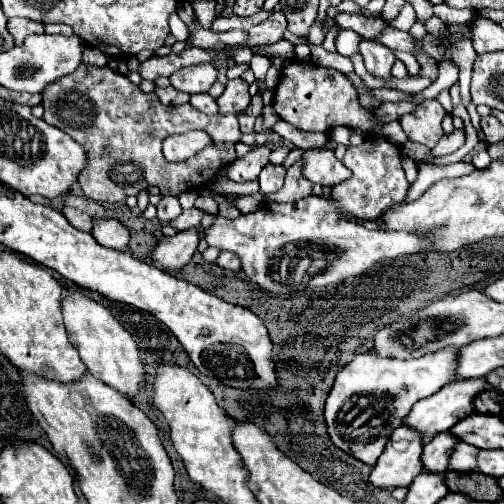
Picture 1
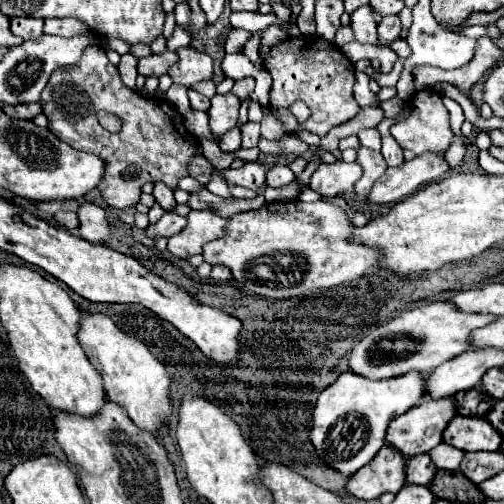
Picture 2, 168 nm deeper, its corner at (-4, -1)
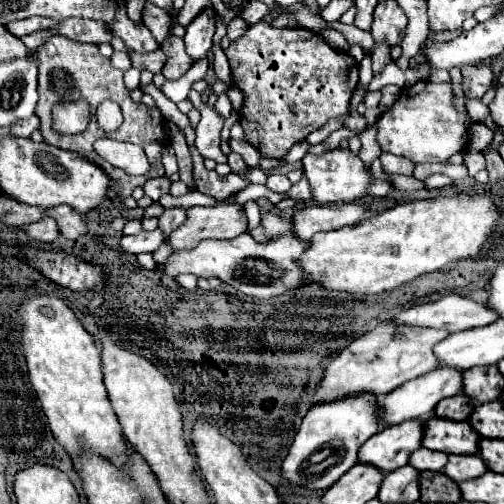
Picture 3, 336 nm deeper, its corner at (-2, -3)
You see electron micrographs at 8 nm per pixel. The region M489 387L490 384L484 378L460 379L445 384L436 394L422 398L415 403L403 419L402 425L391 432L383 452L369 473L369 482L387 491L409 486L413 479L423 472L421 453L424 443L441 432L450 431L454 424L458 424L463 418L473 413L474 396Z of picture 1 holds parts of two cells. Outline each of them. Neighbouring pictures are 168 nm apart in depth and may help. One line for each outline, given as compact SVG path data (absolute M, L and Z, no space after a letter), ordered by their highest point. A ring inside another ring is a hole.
M460 379L459 381L445 384L439 392L422 398L419 402L411 407L403 419L402 425L416 430L418 435L422 436L422 441L426 442L429 439L438 436L441 432L450 431L454 424L458 424L463 418L474 412L473 398L477 393L489 389L490 384L480 379Z
M403 425L396 428L372 467L369 482L387 491L409 486L423 472L421 453L424 443L416 430Z

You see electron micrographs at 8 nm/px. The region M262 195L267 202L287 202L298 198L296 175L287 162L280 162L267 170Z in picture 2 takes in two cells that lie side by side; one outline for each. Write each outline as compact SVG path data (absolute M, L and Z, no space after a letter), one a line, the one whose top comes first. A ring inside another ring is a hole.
M280 162L267 170L265 187L280 188L296 180L296 175L287 162Z
M293 180L289 185L280 188L265 187L262 189L262 195L267 202L287 202L298 198L297 180Z

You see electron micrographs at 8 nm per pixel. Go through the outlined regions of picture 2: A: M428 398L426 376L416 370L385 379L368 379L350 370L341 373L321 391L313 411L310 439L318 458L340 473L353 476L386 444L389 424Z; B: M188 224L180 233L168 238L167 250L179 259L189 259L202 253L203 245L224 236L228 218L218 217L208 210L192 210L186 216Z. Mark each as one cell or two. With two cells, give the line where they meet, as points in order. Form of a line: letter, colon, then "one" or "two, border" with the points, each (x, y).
A: one
B: one

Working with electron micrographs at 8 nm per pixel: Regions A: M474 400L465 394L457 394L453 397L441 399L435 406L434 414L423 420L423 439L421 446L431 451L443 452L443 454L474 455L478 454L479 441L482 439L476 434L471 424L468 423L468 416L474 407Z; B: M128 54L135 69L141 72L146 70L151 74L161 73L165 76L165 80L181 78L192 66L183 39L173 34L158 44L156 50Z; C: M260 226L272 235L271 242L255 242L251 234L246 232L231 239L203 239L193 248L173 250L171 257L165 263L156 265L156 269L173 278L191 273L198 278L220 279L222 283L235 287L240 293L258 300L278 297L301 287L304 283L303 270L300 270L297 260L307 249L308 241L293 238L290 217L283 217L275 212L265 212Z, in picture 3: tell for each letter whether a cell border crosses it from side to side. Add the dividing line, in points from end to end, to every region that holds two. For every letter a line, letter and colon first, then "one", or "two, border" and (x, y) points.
A: two, border (433, 415), (452, 421), (467, 420)
B: two, border (157, 46), (166, 57), (161, 72)
C: one

